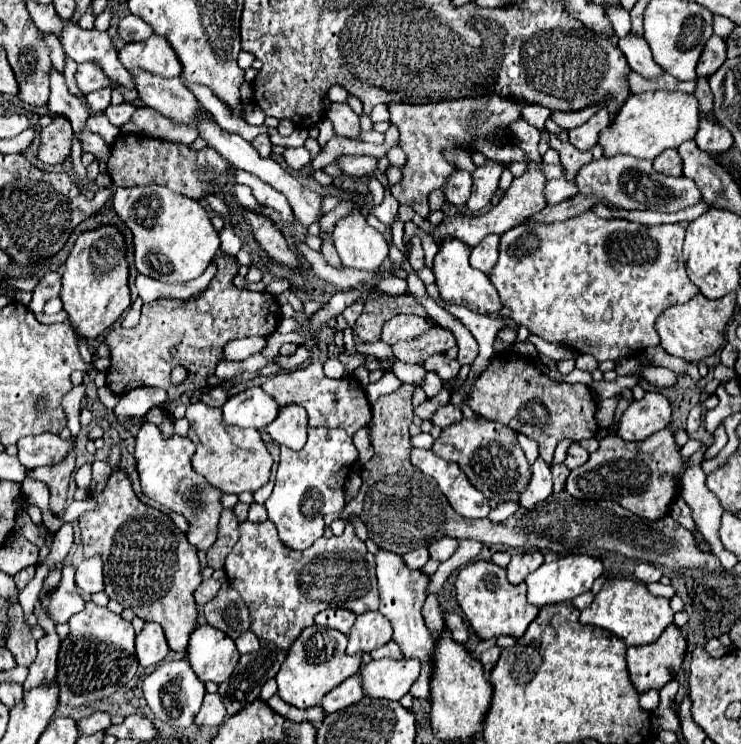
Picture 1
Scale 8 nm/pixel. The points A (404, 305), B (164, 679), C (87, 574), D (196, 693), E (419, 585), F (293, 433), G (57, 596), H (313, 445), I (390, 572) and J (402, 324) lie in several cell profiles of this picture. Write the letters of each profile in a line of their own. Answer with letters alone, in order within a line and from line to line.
A
B D
C
E I
F
G
H
J

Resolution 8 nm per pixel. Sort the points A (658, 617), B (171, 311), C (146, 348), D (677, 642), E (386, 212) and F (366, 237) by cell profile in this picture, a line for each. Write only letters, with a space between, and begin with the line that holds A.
A
B C
D
E
F

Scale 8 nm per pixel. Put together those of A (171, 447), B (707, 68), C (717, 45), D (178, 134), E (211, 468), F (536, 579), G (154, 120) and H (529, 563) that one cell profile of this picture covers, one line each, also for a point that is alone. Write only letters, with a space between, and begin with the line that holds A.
A
B C
D G
E
F
H

